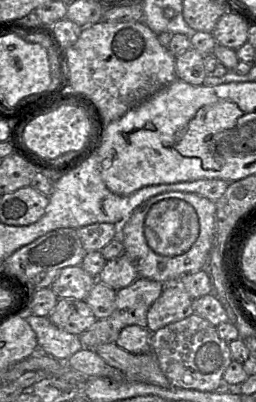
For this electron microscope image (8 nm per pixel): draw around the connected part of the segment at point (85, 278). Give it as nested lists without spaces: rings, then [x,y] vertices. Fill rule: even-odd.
[[[81,265],[69,266],[61,269],[49,287],[59,299],[85,300],[96,281]]]

